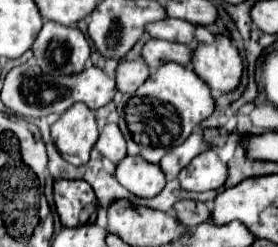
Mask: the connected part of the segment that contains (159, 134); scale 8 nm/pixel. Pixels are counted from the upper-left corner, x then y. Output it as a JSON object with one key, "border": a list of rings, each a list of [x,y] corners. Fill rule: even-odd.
{"border":[[[166,63],[152,69],[150,77],[134,91],[134,95],[122,95],[122,101],[118,101],[118,127],[128,143],[128,155],[142,155],[146,161],[158,163],[212,111],[214,99],[210,95],[210,87],[190,67]]]}

